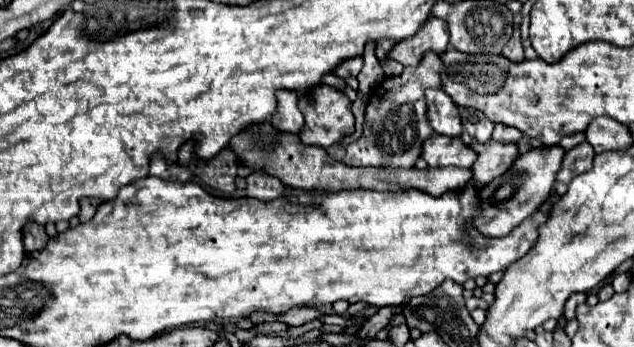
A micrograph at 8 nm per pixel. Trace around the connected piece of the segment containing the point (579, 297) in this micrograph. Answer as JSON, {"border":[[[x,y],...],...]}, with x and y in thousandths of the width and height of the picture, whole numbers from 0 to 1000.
{"border":[[[907,844],[894,862],[888,902],[894,928],[909,914],[910,882],[916,873],[924,870],[924,865],[926,847],[923,844]]]}

